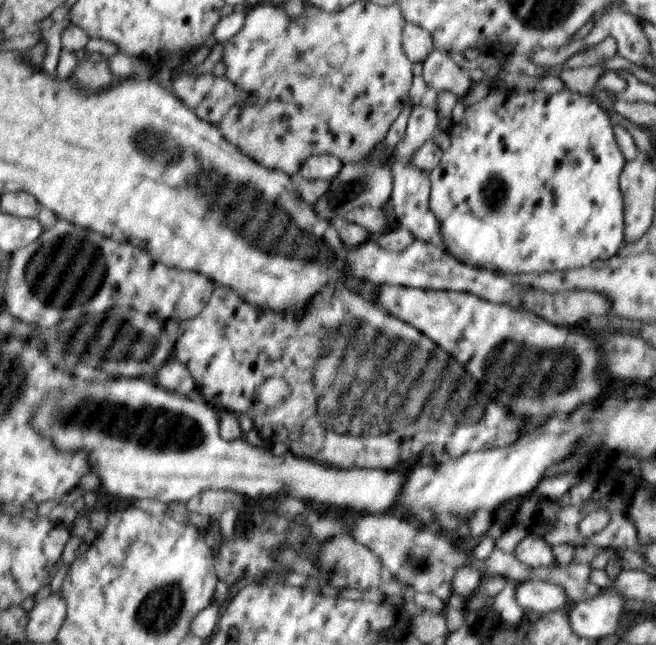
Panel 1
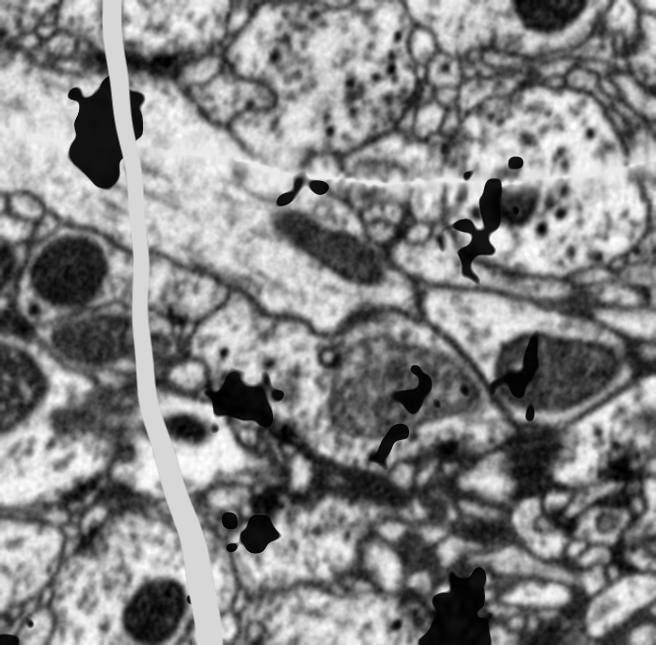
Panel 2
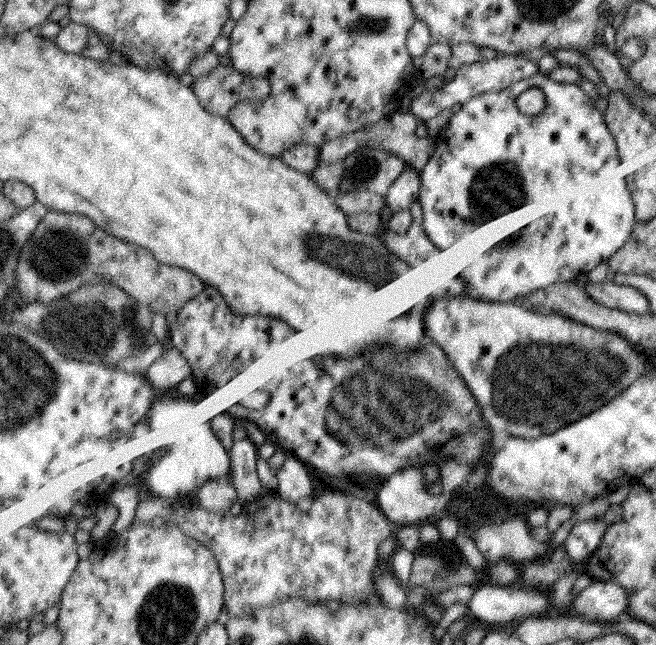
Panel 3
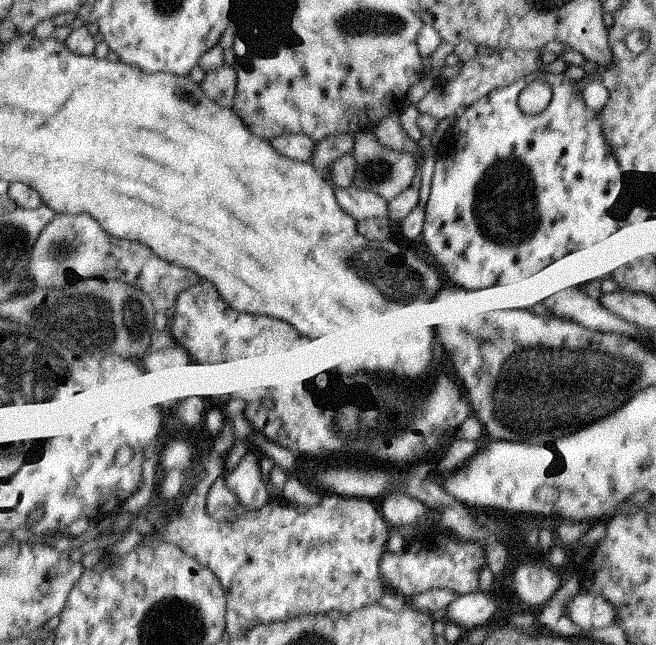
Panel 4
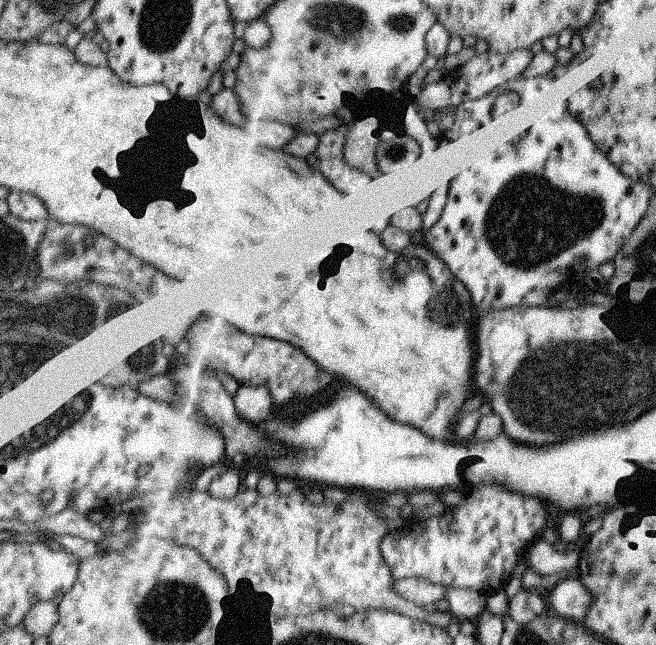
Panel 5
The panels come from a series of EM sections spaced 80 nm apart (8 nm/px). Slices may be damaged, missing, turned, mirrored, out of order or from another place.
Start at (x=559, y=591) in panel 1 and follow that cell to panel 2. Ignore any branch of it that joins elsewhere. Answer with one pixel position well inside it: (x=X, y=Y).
(x=532, y=593)

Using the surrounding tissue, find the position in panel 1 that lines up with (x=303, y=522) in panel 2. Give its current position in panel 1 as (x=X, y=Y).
(x=287, y=523)

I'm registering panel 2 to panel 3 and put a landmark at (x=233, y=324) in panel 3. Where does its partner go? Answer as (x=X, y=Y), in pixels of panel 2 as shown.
(x=254, y=331)

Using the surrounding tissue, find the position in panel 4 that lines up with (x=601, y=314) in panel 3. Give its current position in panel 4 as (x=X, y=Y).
(x=602, y=322)

